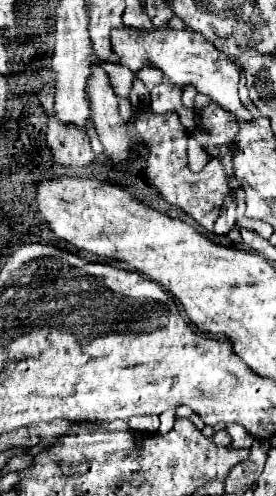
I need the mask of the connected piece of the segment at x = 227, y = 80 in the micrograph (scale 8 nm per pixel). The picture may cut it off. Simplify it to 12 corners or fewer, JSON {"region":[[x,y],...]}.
{"region":[[112,29],[134,73],[158,67],[250,119],[240,69],[192,29]]}

